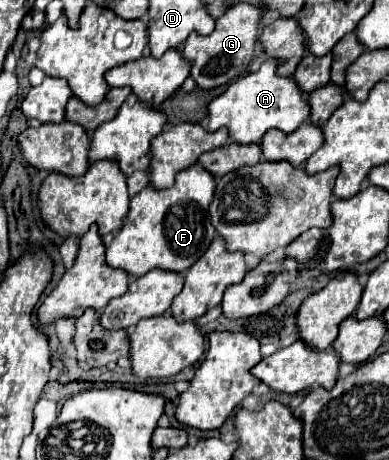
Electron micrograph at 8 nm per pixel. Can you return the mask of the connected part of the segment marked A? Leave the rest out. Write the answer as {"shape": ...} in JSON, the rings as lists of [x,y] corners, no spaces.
{"shape":[[[269,59],[261,65],[257,73],[247,73],[227,87],[227,91],[209,103],[209,125],[207,131],[217,131],[221,127],[229,129],[229,139],[237,143],[261,143],[261,137],[269,129],[281,129],[293,133],[301,123],[309,119],[309,107],[305,107],[307,95],[297,91],[293,77],[277,75],[281,59]]]}

